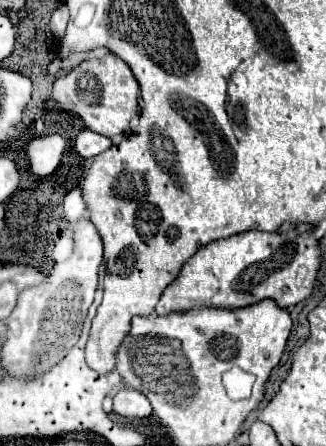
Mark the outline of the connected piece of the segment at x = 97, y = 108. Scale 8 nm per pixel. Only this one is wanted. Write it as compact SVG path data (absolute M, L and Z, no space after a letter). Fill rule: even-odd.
M106 53L102 59L80 63L68 75L58 77L52 87L52 99L60 105L62 111L76 113L90 131L102 133L104 137L116 137L130 129L132 117L138 113L140 85L130 71L130 67L112 53Z

